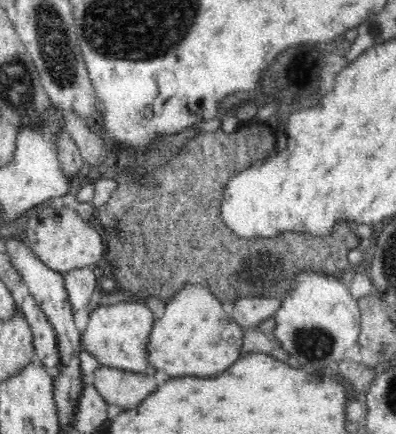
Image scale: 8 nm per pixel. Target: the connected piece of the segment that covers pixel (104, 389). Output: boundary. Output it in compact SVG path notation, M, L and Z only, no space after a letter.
M99 365L94 372L94 384L108 405L116 404L123 410L138 406L150 392L156 390L152 376Z

